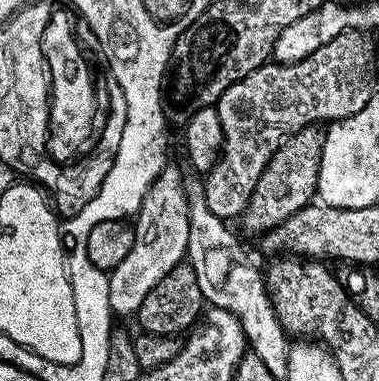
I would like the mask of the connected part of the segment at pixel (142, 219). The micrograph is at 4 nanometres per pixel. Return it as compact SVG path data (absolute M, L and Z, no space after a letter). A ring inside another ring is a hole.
M173 164L163 168L158 179L150 185L132 225L134 228L132 252L128 252L128 256L124 256L123 262L116 264L116 268L109 271L110 308L118 316L121 314L137 315L140 304L144 304L144 296L148 296L148 292L152 292L152 288L156 288L156 284L160 284L160 280L164 280L164 276L168 276L168 272L172 272L172 268L176 268L178 263L186 258L186 249L188 248L186 182L184 177L182 178L181 172Z

